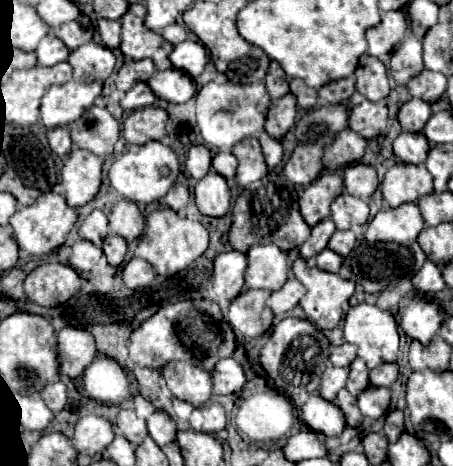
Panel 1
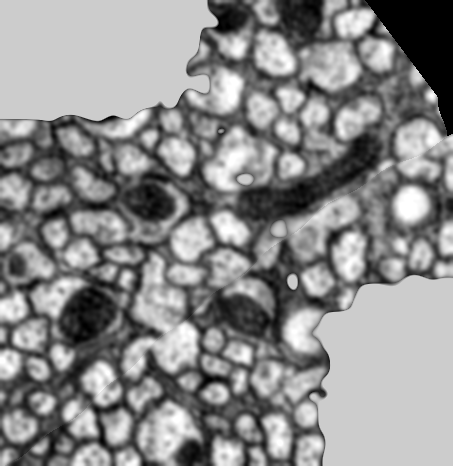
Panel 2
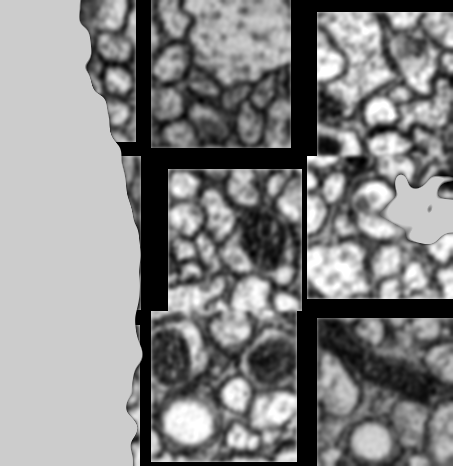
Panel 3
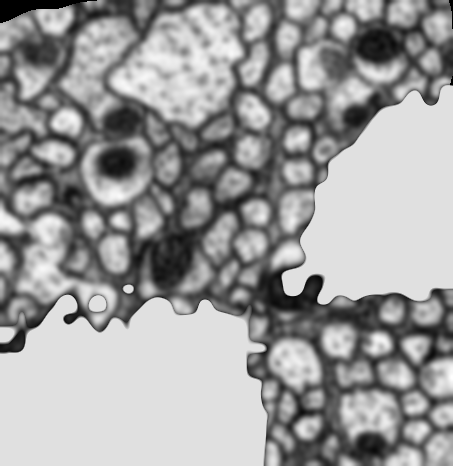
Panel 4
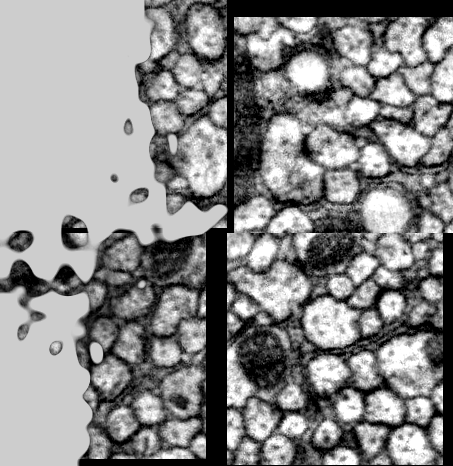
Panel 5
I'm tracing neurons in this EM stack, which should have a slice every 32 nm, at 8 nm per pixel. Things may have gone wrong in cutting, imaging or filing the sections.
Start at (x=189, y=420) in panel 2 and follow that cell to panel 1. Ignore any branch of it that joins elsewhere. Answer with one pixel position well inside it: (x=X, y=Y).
(x=437, y=404)

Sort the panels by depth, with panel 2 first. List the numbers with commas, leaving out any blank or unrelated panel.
2, 5, 4, 3, 1

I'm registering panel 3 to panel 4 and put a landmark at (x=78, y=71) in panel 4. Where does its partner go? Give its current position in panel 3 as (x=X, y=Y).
(x=373, y=61)

